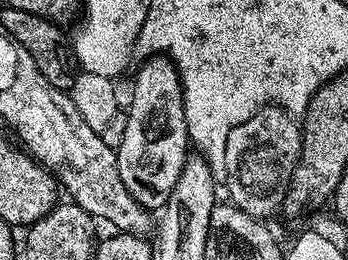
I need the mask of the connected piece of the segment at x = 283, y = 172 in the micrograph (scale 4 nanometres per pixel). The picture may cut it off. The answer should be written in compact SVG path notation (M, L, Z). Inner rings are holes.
M268 106L256 111L243 125L234 129L233 135L227 137L225 146L225 183L229 186L228 202L237 207L243 213L247 213L252 219L258 221L268 220L268 215L273 215L277 210L282 210L287 199L287 187L293 171L301 161L301 136L302 128L298 120L281 107Z

